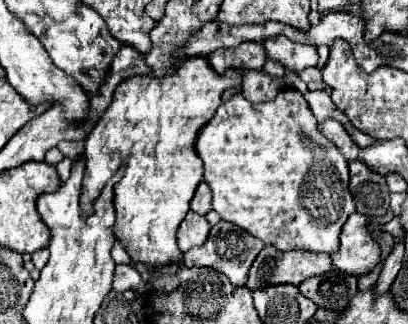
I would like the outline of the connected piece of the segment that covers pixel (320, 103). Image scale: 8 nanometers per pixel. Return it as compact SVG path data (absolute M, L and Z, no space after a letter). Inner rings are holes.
M308 91L308 93L304 93L304 99L306 99L310 111L314 113L314 117L316 117L318 121L336 119L336 121L340 121L342 125L350 123L348 119L342 117L342 113L336 109L336 105L332 103L332 99L330 99L330 95L328 95L326 91Z

